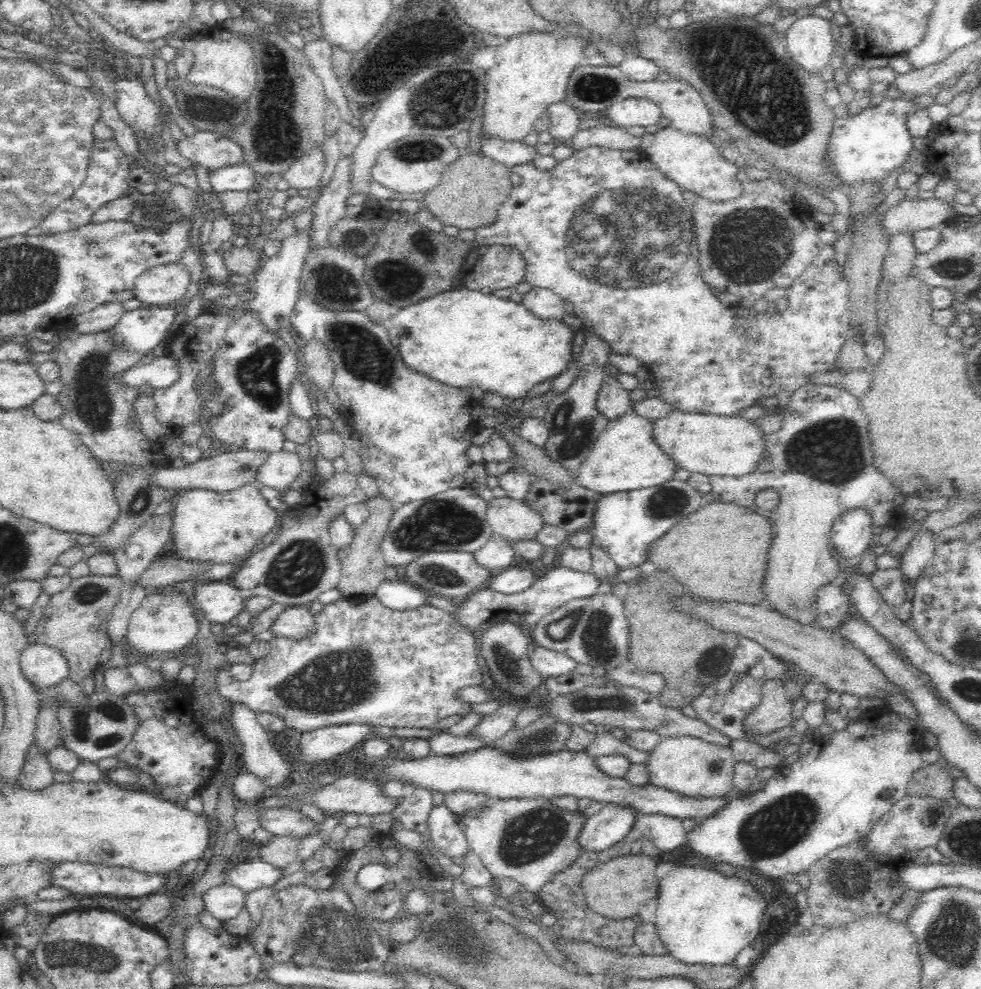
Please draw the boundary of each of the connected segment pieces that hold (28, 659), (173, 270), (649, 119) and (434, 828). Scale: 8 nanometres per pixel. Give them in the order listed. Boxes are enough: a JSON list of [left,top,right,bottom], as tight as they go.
[[19,642,69,686],[135,262,190,306],[603,97,662,129],[427,804,471,858]]

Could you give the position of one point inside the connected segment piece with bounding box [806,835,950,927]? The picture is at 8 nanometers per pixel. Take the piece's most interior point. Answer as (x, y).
(850, 881)

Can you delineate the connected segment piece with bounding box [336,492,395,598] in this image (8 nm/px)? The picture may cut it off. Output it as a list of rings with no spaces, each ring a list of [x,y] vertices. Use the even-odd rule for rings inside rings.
[[[382,492],[367,496],[365,503],[369,508],[369,515],[358,528],[355,528],[352,544],[348,548],[337,548],[341,563],[341,578],[336,588],[342,593],[342,598],[351,597],[352,595],[375,594],[378,591],[378,586],[384,582],[382,570],[386,568],[386,564],[380,555],[380,544],[395,508],[392,500]]]

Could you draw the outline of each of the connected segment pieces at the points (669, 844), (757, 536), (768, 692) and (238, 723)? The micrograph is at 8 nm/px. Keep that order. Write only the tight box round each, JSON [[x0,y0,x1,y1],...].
[[636,814,687,850],[649,500,776,605],[743,678,791,737],[230,703,292,788]]

